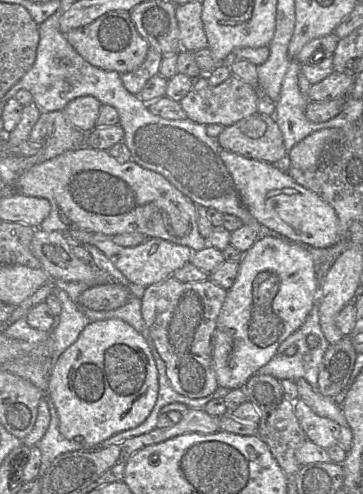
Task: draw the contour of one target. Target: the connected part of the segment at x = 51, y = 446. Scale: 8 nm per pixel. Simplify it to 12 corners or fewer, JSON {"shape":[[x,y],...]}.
{"shape":[[48,398],[50,424],[37,443],[41,451],[40,477],[53,460],[84,446],[66,439]]}

